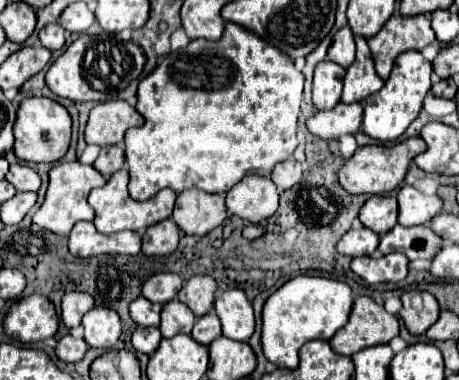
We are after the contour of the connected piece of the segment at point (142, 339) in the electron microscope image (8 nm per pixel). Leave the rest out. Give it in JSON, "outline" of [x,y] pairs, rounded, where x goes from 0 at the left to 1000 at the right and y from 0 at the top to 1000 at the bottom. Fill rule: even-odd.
{"outline":[[[298,861],[285,887],[294,924],[316,934],[329,934],[346,913],[346,897],[351,897],[351,871],[342,861]]]}

